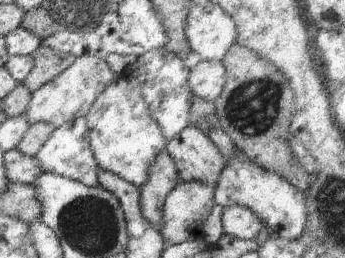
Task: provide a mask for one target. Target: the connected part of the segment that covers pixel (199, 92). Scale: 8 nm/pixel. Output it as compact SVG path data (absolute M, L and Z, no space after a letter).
M200 61L190 70L188 89L194 96L214 102L222 93L225 67L220 61Z

